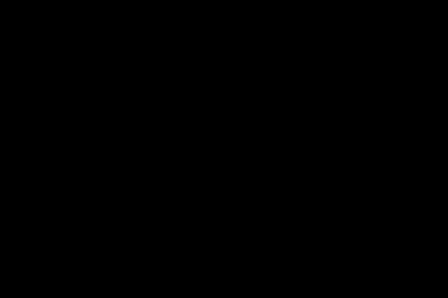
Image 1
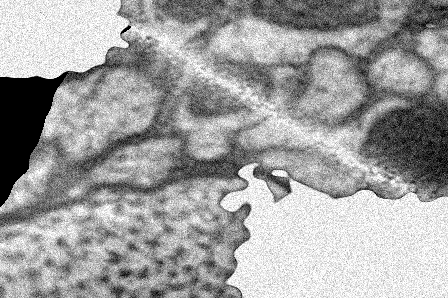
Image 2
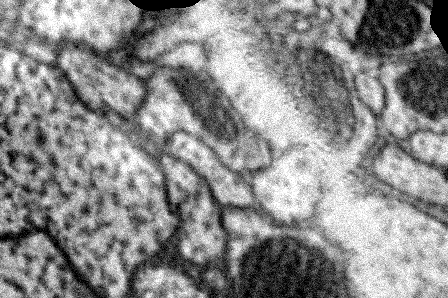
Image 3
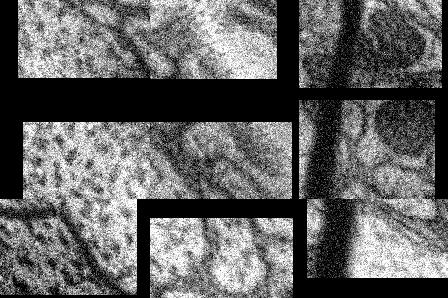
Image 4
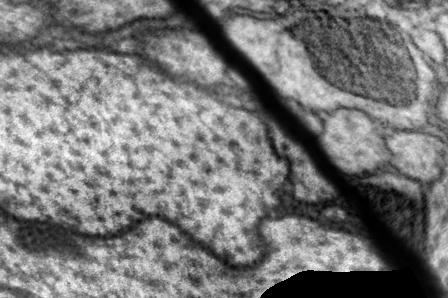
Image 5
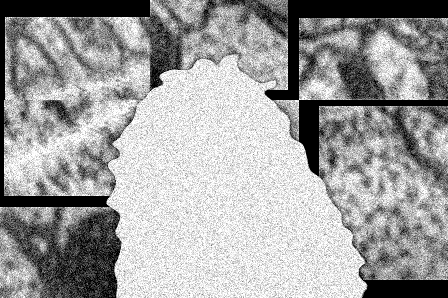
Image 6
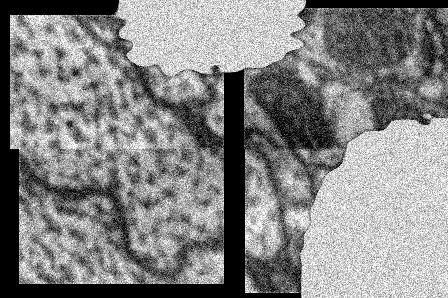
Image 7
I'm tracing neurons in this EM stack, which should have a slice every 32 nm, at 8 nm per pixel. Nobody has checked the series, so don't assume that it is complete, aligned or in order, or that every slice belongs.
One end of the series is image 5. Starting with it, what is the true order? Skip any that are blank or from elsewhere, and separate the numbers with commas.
5, 6, 3, 4, 2, 7

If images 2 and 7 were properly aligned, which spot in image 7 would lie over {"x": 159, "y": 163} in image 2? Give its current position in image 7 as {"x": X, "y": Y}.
{"x": 182, "y": 92}

